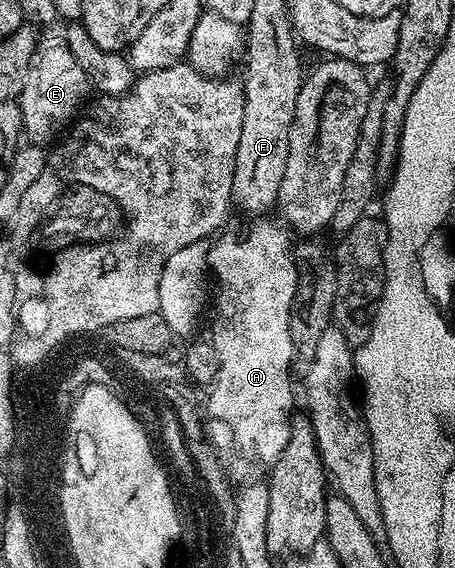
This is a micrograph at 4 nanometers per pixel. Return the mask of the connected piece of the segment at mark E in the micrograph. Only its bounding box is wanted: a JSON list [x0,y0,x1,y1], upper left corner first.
[17,36,90,146]

